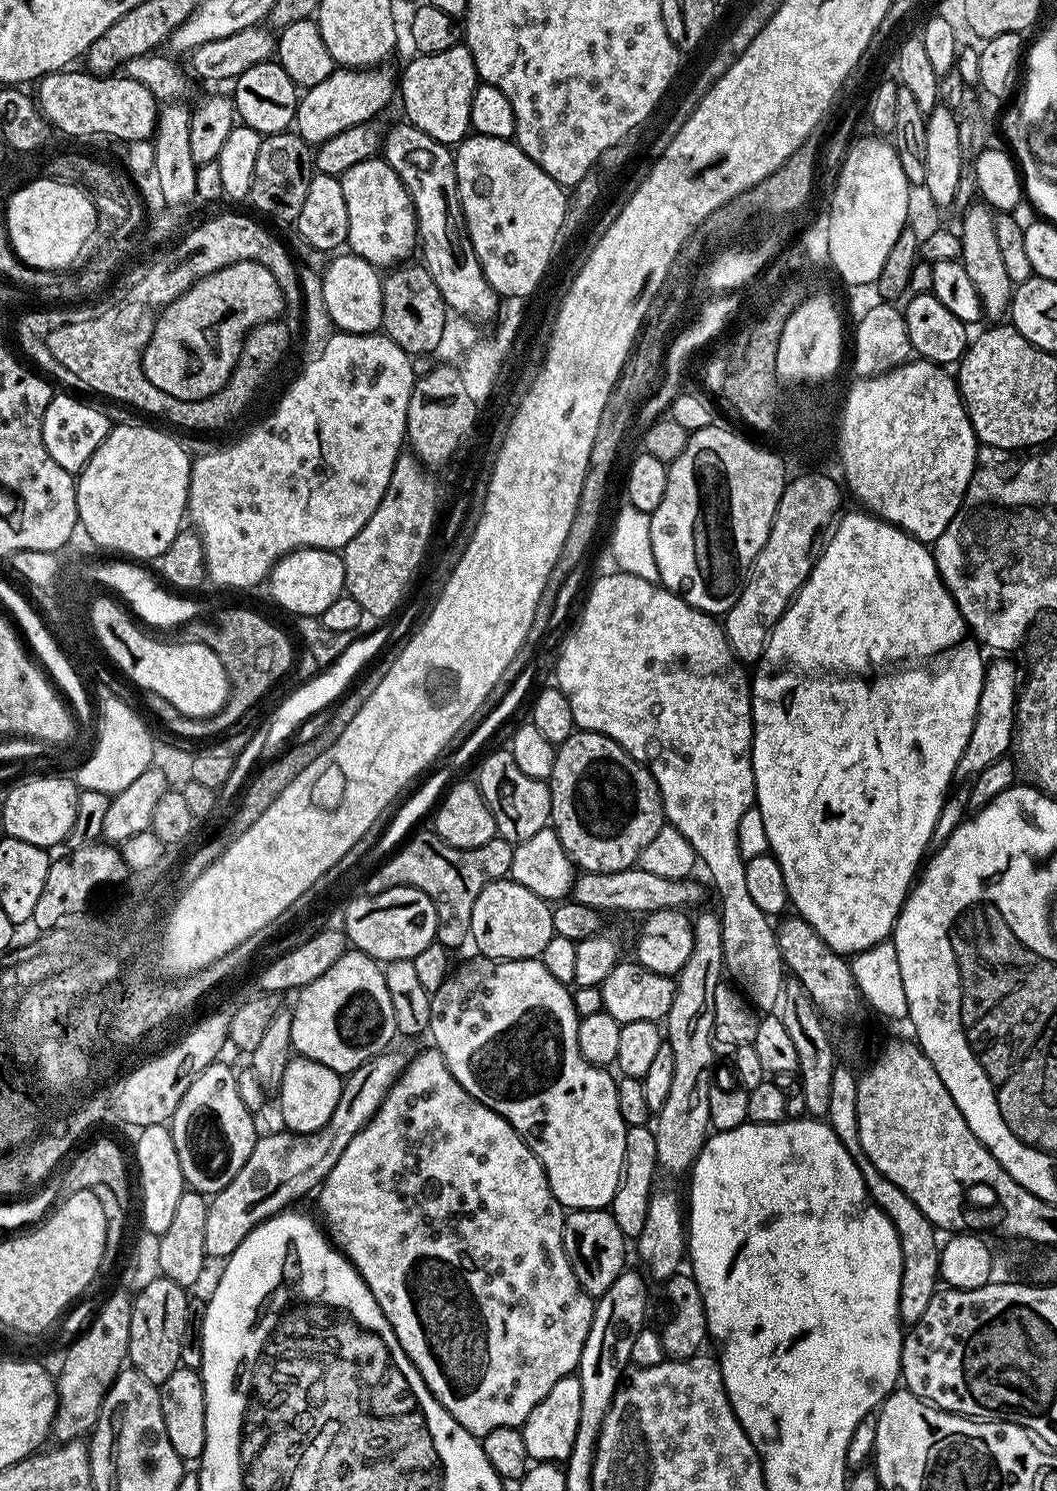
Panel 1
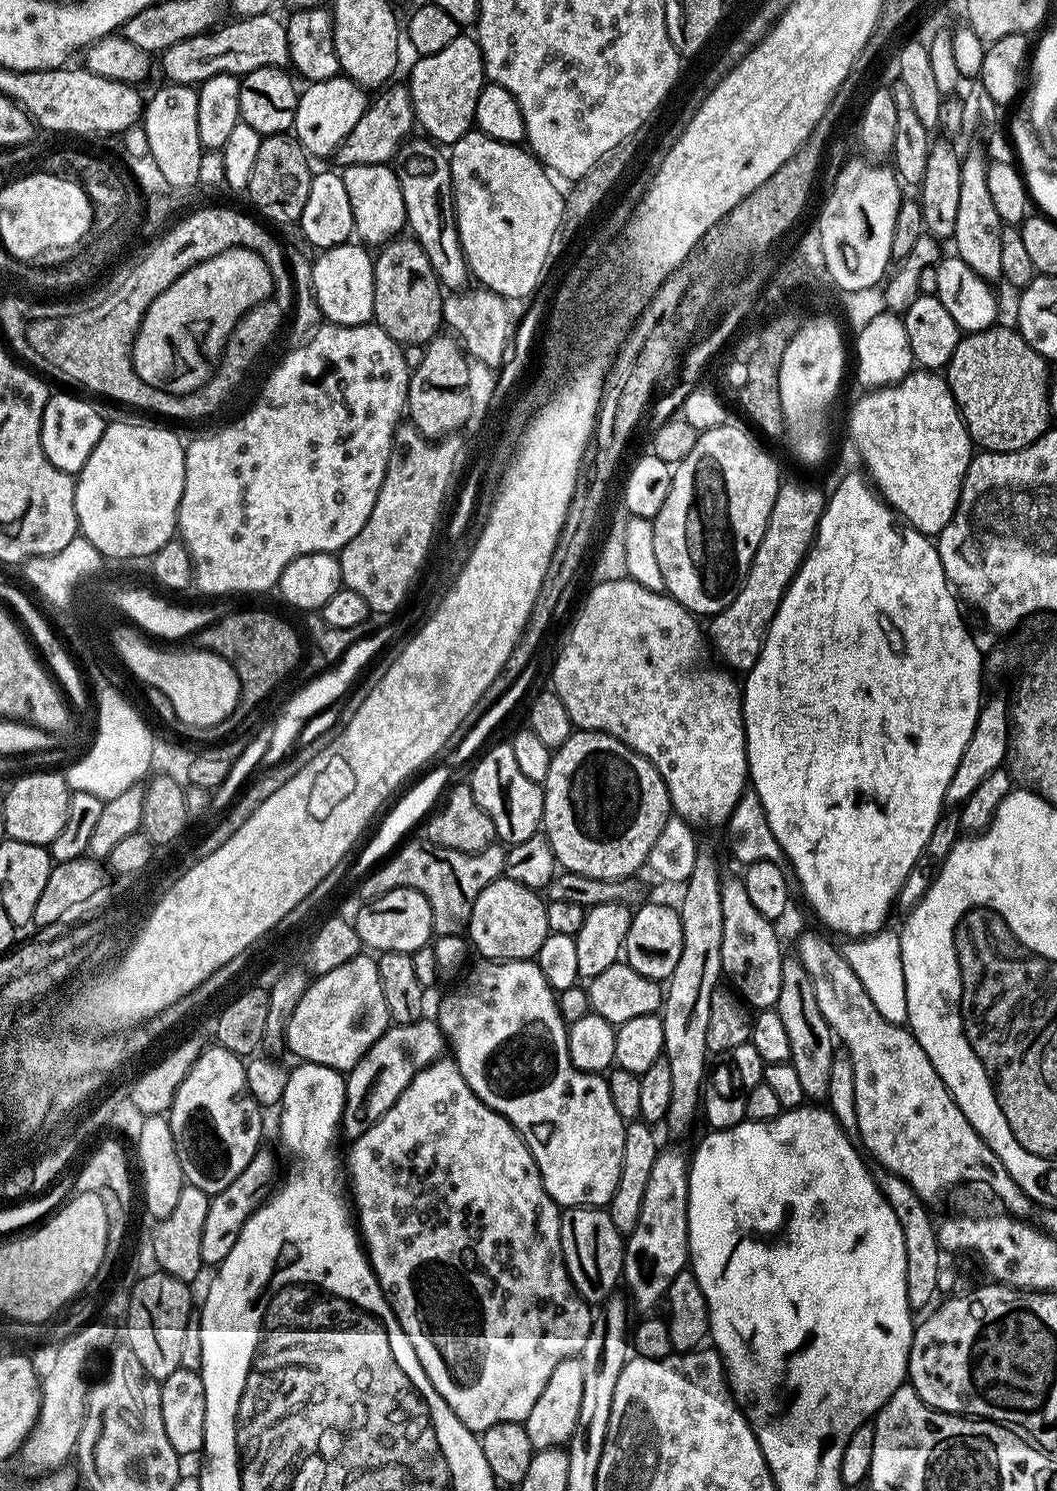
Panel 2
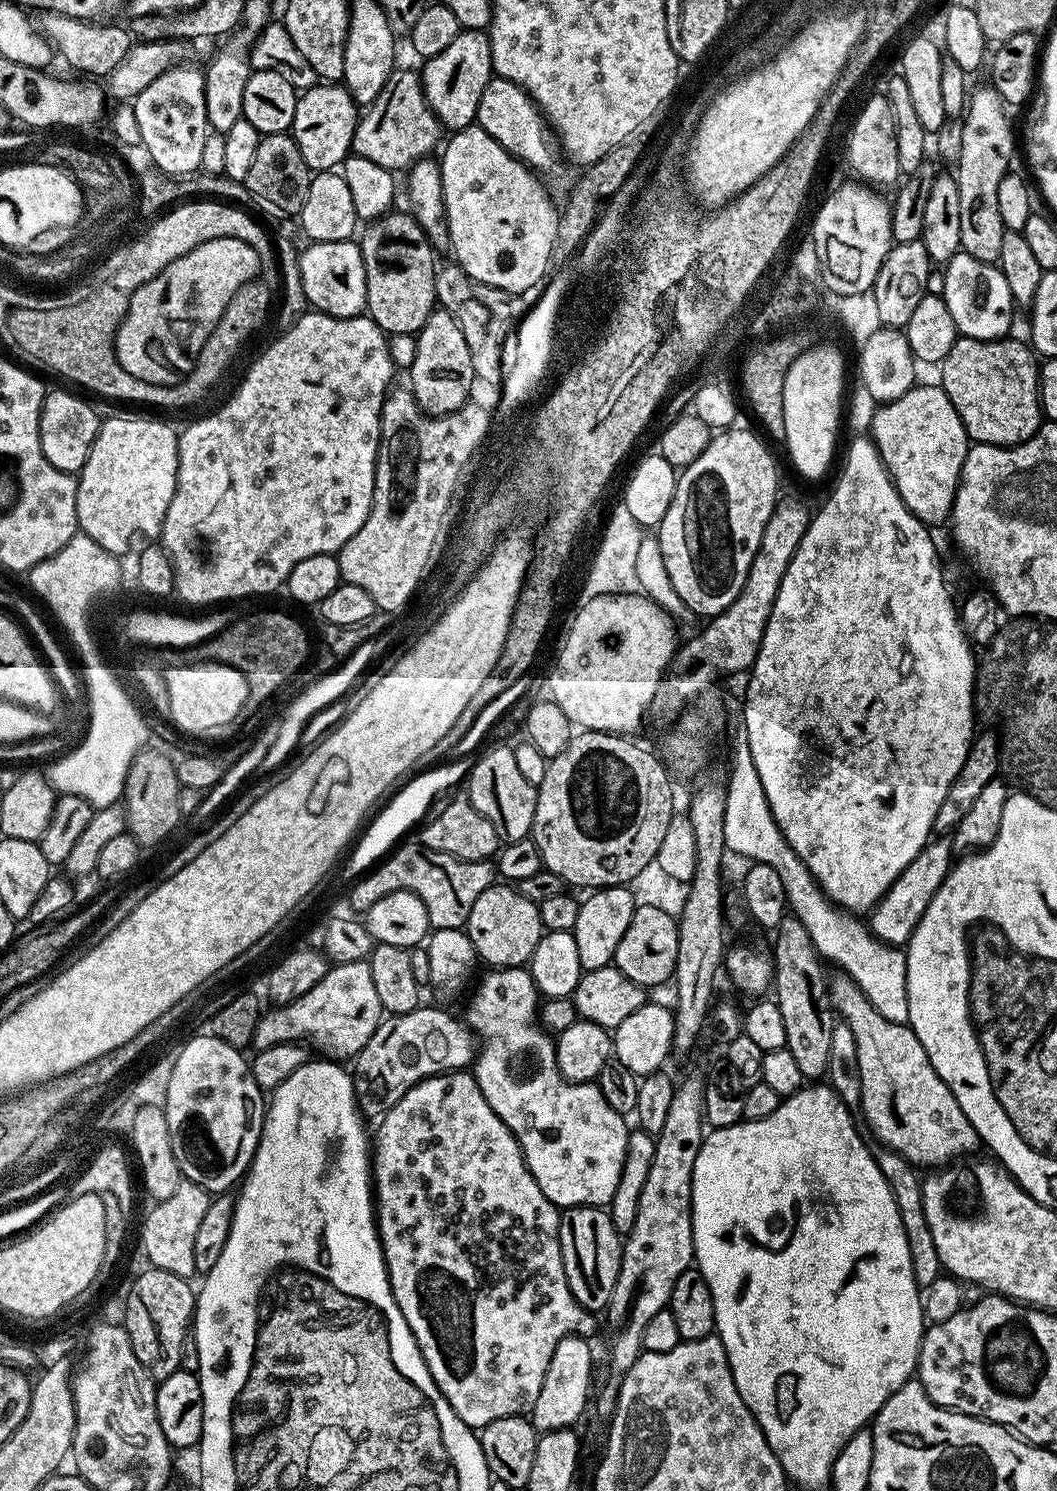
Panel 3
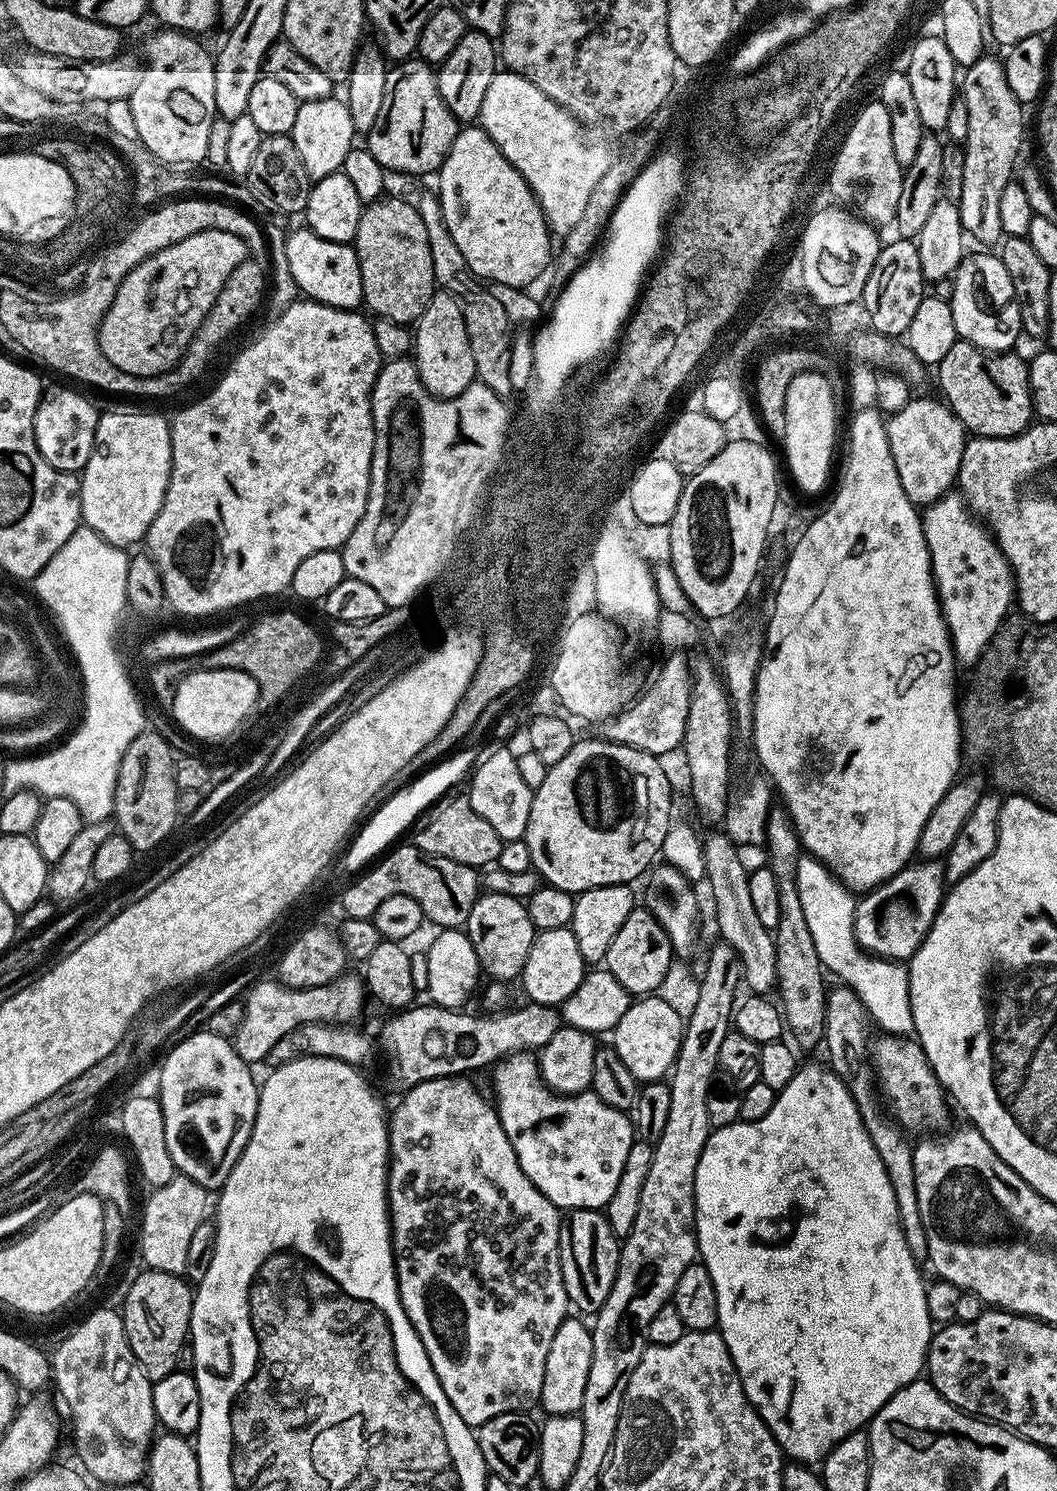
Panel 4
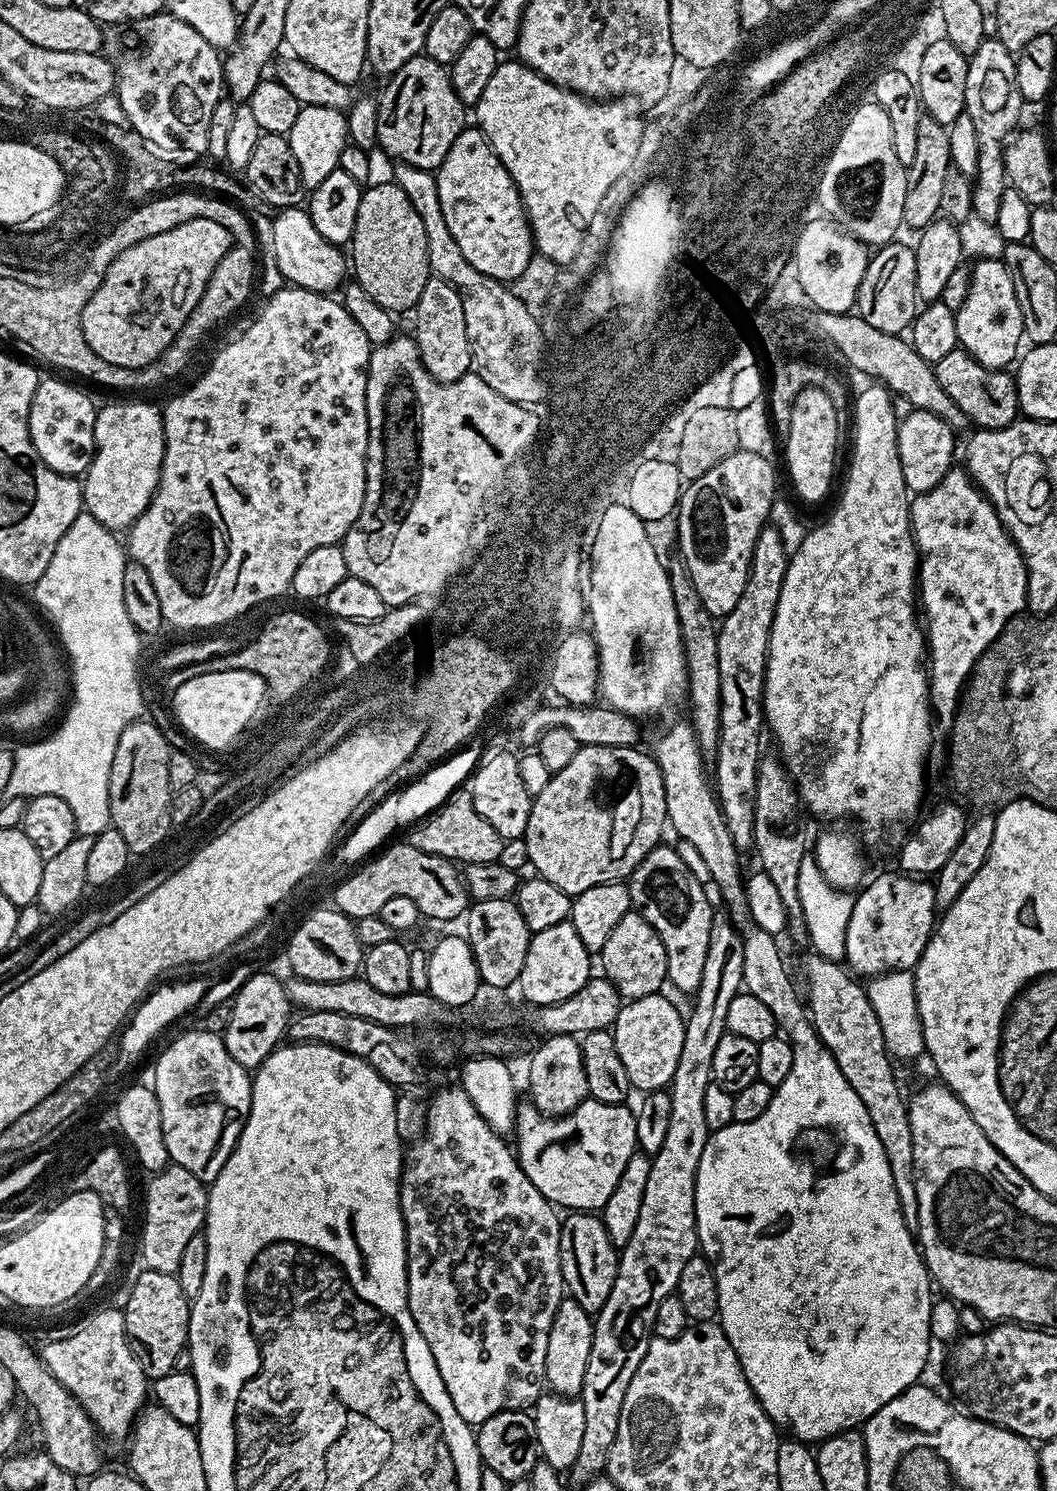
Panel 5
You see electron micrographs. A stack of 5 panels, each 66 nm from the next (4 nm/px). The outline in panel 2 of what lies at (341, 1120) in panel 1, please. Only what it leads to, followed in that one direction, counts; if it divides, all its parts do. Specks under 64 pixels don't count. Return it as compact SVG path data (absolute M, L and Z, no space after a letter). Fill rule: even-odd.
M425 1018L409 1024L392 1024L389 1026L382 1034L382 1038L378 1038L378 1042L374 1042L374 1046L370 1046L370 1050L366 1050L366 1054L362 1054L360 1061L346 1074L344 1081L344 1118L342 1121L343 1135L348 1135L349 1141L357 1140L368 1127L374 1122L378 1122L378 1118L382 1118L382 1114L386 1114L386 1110L390 1110L390 1106L394 1106L394 1102L400 1097L402 1090L406 1090L406 1086L410 1086L412 1079L428 1064L441 1059L445 1052L446 1037L435 1019ZM261 1150L254 1154L254 1158L250 1158L250 1166L246 1166L246 1170L242 1170L242 1174L238 1174L238 1178L234 1178L234 1182L226 1186L226 1190L215 1193L209 1199L206 1226L202 1226L202 1262L205 1266L218 1266L226 1258L226 1254L230 1254L242 1226L269 1195L275 1176L275 1158L267 1150Z

